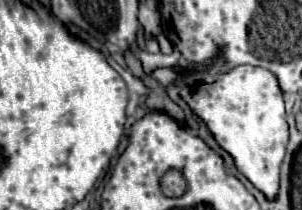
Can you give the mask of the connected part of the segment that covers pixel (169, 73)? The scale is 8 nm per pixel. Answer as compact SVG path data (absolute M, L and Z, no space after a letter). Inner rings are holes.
M157 68L157 70L153 70L153 74L151 74L155 80L159 80L163 86L169 86L169 84L175 84L177 82L177 72L175 70L171 70L171 68Z

